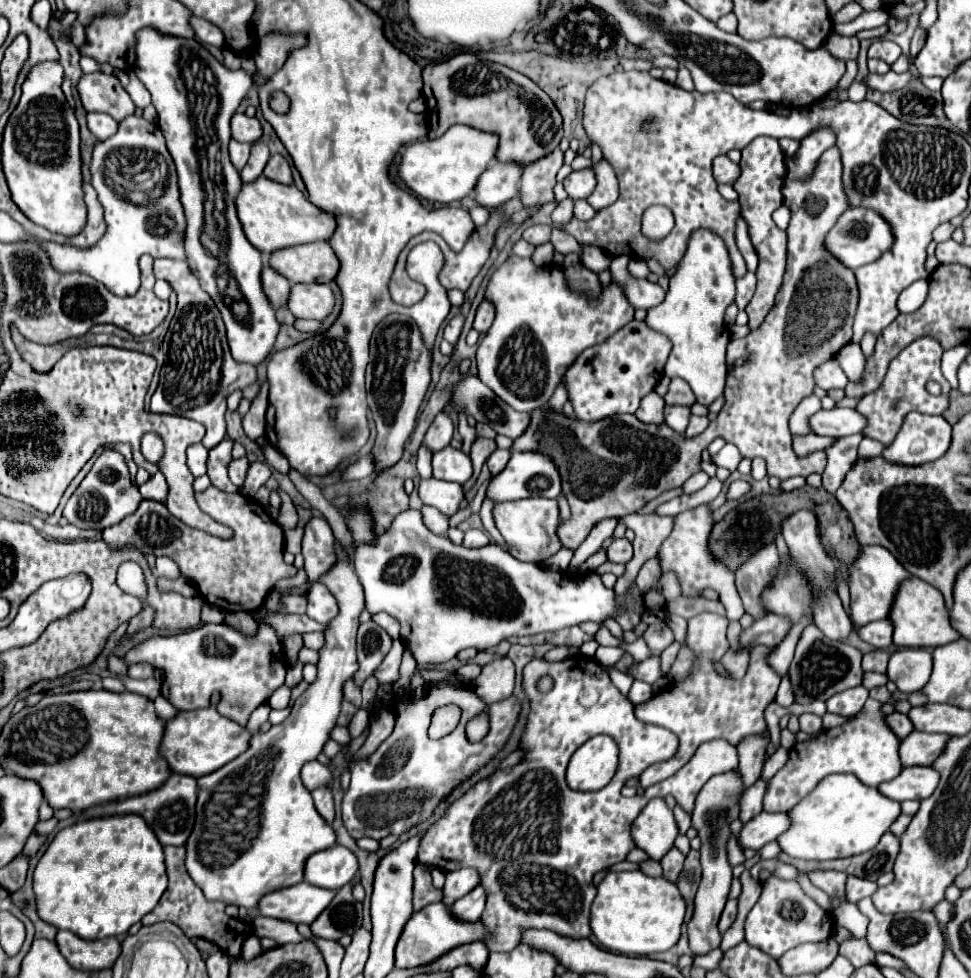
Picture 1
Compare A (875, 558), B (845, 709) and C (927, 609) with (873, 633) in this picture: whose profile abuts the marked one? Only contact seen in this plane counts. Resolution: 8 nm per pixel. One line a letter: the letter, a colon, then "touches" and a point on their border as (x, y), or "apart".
A: touches (871, 621)
B: apart
C: touches (892, 629)

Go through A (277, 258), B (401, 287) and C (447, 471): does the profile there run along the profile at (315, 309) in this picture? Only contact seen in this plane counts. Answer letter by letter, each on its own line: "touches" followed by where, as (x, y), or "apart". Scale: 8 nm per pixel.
A: touches (311, 282)
B: apart
C: apart

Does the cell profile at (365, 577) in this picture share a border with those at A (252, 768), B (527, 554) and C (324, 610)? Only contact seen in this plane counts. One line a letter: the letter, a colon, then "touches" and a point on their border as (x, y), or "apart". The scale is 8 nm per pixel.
A: touches (359, 582)
B: touches (521, 559)
C: apart

